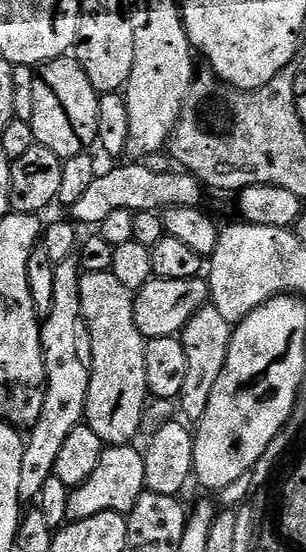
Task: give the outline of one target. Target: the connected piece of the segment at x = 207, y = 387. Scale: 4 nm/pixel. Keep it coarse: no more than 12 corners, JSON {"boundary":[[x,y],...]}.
{"boundary":[[207,304],[179,335],[187,380],[179,410],[200,422],[223,372],[233,326]]}

